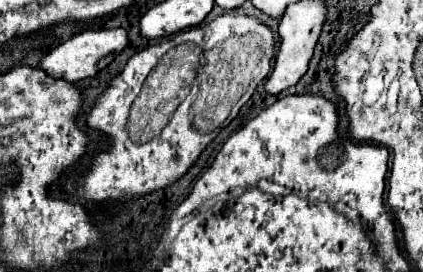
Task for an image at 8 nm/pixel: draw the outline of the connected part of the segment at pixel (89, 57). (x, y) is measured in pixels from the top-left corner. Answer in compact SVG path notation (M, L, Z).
M100 29L100 31L84 31L74 35L72 39L68 39L66 43L58 45L56 49L52 49L40 63L38 67L42 67L50 77L54 79L66 79L70 83L74 81L82 81L86 77L92 77L98 73L98 61L106 57L106 65L114 59L114 55L118 55L128 43L128 35L124 29Z

